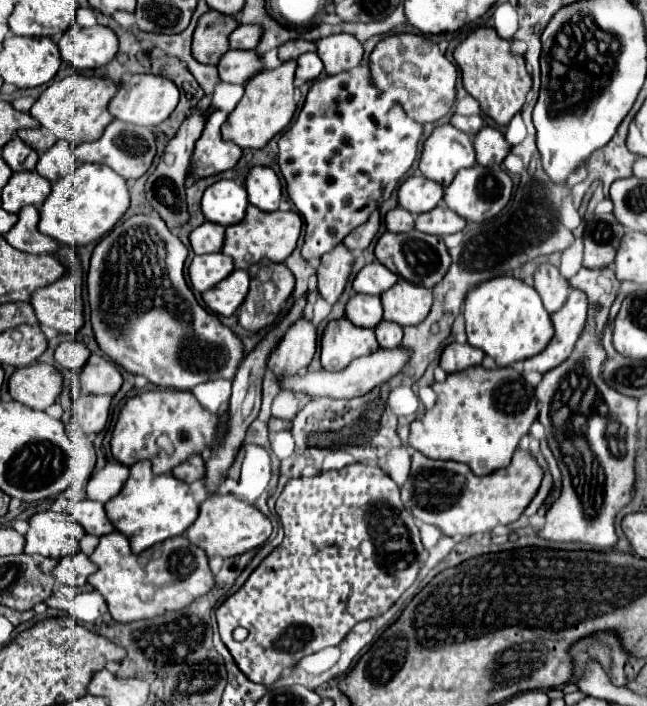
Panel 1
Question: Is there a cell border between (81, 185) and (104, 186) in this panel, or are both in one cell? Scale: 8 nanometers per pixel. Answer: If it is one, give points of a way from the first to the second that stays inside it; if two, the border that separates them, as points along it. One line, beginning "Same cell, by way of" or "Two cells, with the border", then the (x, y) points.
Same cell, by way of (96, 180)

